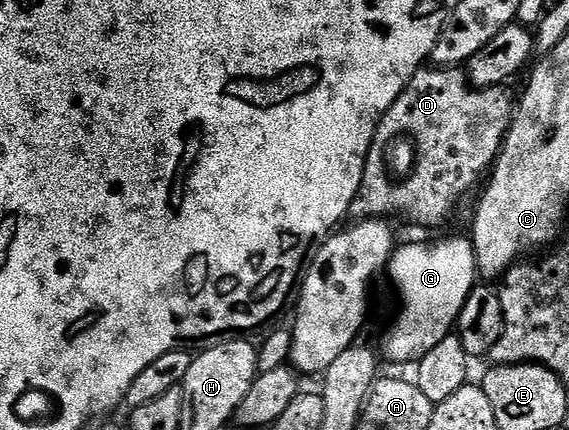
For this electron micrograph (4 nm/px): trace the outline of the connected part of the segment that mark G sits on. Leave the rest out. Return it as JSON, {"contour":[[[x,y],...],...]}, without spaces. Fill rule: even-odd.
{"contour":[[[464,237],[464,239],[443,239],[440,241],[440,243],[429,244],[428,247],[426,247],[426,245],[423,243],[407,243],[404,245],[404,247],[403,244],[396,246],[394,253],[391,254],[391,261],[389,264],[389,276],[390,275],[392,281],[395,282],[396,289],[399,290],[399,299],[401,302],[403,302],[403,308],[401,308],[399,311],[399,320],[396,321],[395,328],[393,328],[392,331],[389,332],[387,335],[387,344],[384,345],[383,347],[384,352],[382,351],[382,354],[385,356],[385,359],[386,359],[385,354],[387,354],[387,359],[391,363],[411,363],[411,365],[415,365],[418,364],[420,359],[423,359],[425,357],[425,353],[429,353],[429,349],[433,349],[433,345],[437,345],[437,341],[441,341],[442,339],[444,339],[445,336],[452,334],[453,328],[459,322],[459,314],[461,313],[461,309],[465,305],[465,301],[469,297],[469,293],[471,292],[471,290],[473,290],[473,288],[475,288],[475,286],[477,286],[477,268],[475,266],[475,244],[474,242],[472,242],[470,238]]]}

